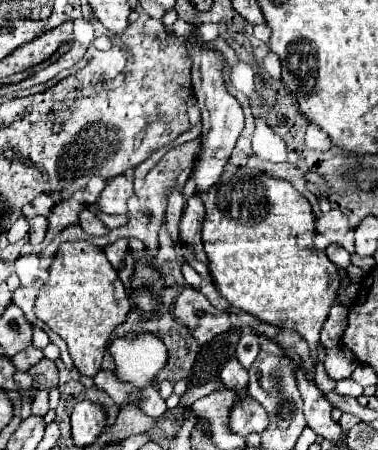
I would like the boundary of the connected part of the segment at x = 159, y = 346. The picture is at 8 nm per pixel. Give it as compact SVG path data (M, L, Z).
M151 331L129 333L113 339L109 345L109 355L115 363L113 373L123 383L133 383L139 391L153 385L155 375L169 361L165 343Z

